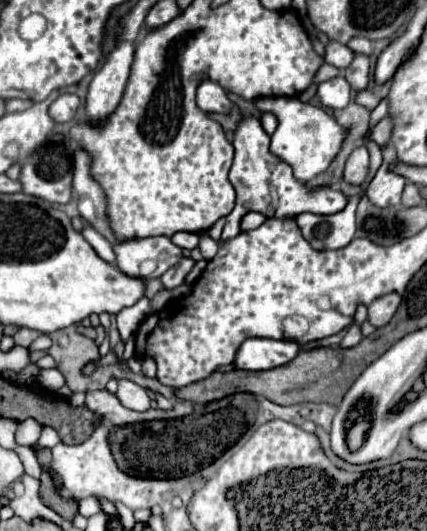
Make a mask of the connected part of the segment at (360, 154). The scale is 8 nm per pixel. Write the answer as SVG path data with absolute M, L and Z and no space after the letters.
M364 145L356 147L346 161L344 181L350 185L362 185L368 177L368 149Z

